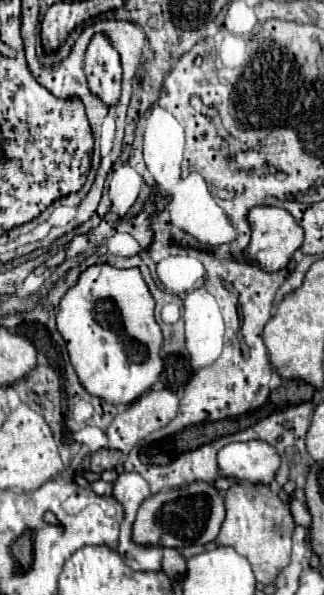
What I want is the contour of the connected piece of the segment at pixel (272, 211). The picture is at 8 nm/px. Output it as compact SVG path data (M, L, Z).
M252 207L248 211L248 223L252 229L252 237L248 247L236 257L238 261L250 261L256 263L262 271L280 271L288 265L292 259L292 253L300 249L304 241L304 229L298 225L298 221L280 207Z

